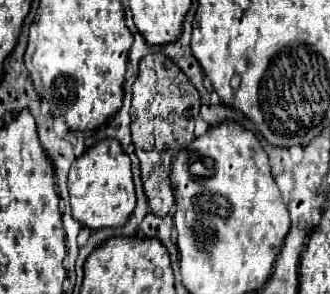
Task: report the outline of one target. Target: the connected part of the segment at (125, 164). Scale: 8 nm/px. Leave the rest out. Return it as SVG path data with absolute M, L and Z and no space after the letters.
M103 140L77 158L69 170L69 196L73 218L91 230L123 226L135 210L137 196L131 174L131 160L117 140Z

